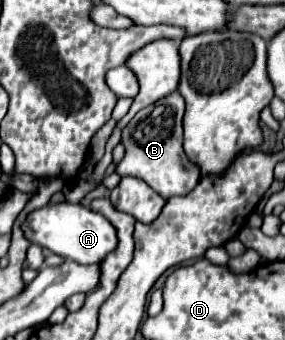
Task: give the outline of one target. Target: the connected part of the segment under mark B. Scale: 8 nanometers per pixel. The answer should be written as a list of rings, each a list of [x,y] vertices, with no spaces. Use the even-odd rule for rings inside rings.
[[[179,93],[167,95],[159,99],[159,103],[141,109],[121,129],[121,143],[125,145],[125,157],[115,171],[121,177],[143,179],[163,199],[169,199],[173,195],[187,195],[199,183],[199,169],[185,157],[183,151],[183,127],[181,127],[183,111],[185,101]]]

